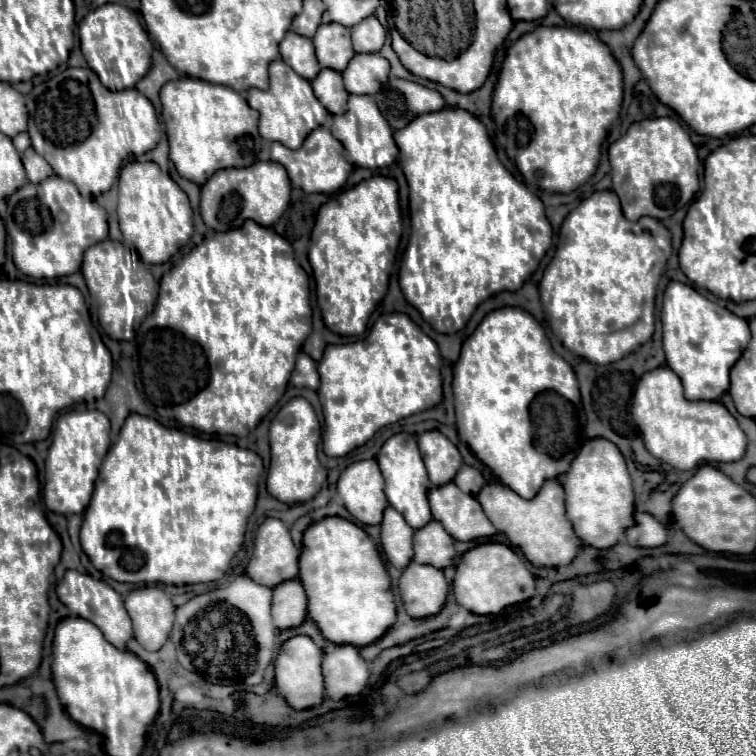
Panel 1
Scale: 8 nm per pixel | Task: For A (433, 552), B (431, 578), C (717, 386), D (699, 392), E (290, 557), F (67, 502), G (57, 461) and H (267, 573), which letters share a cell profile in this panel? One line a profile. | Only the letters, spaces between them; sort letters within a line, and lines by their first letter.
A
B
C D
E H
F G

